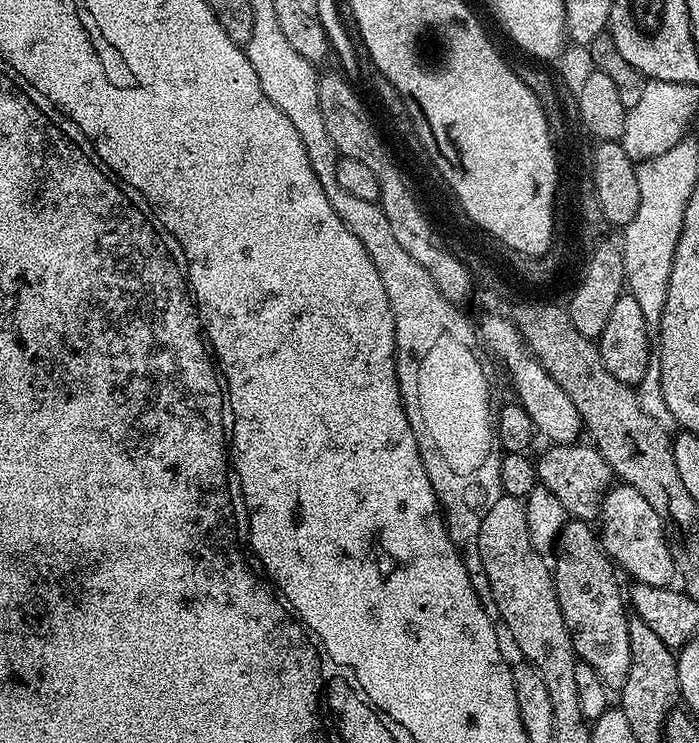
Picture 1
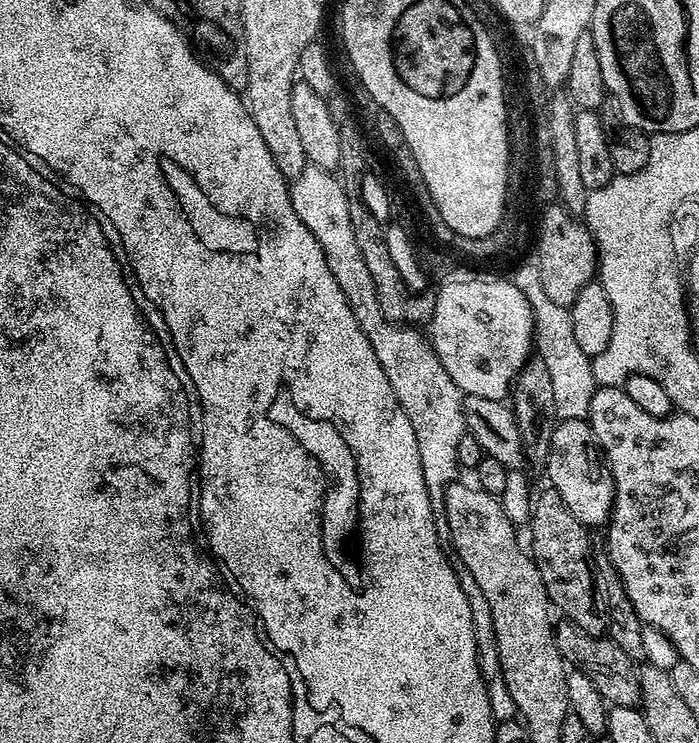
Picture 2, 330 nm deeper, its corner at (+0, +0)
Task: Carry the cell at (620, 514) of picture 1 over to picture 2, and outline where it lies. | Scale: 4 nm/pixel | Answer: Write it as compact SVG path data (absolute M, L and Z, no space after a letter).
M587 419L561 420L552 431L551 448L548 451L546 471L547 483L558 494L562 494L562 502L566 502L566 510L578 518L585 528L603 529L612 519L612 507L616 497L616 484L612 480L612 472L604 461L600 445L596 443L592 427Z

